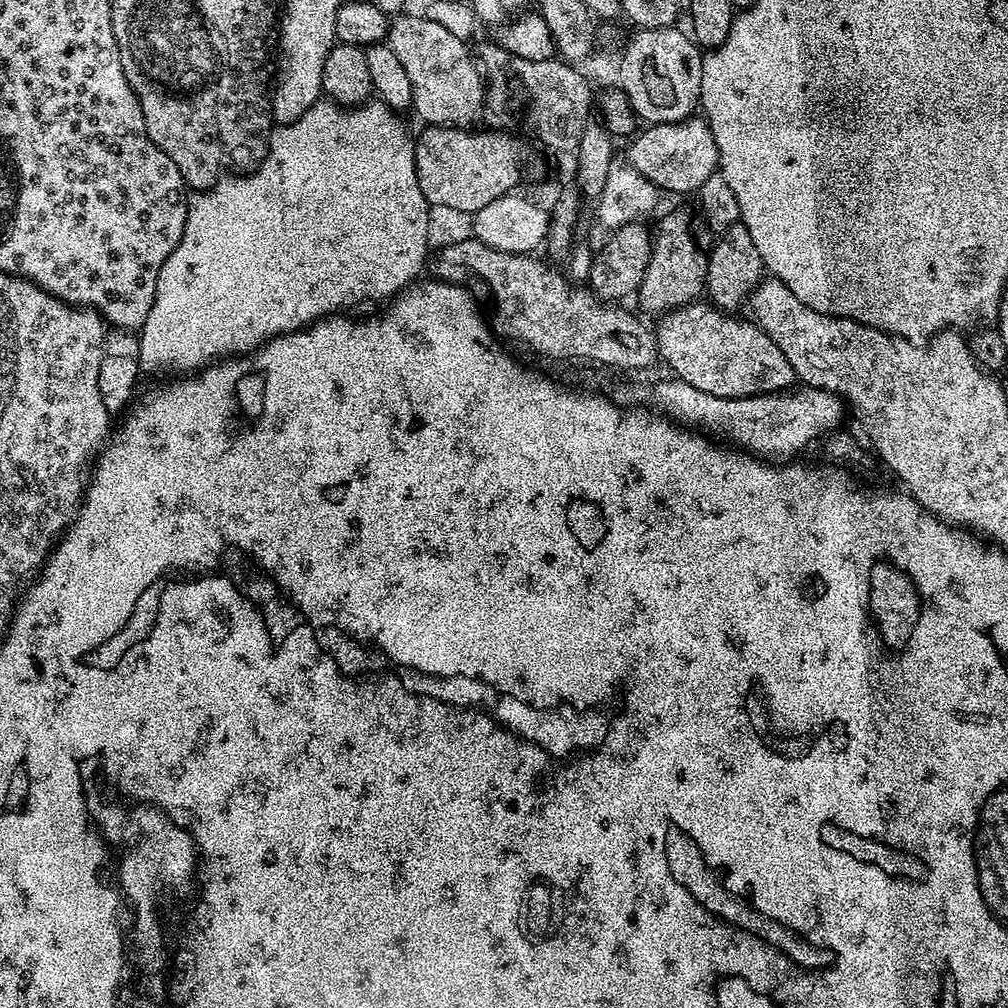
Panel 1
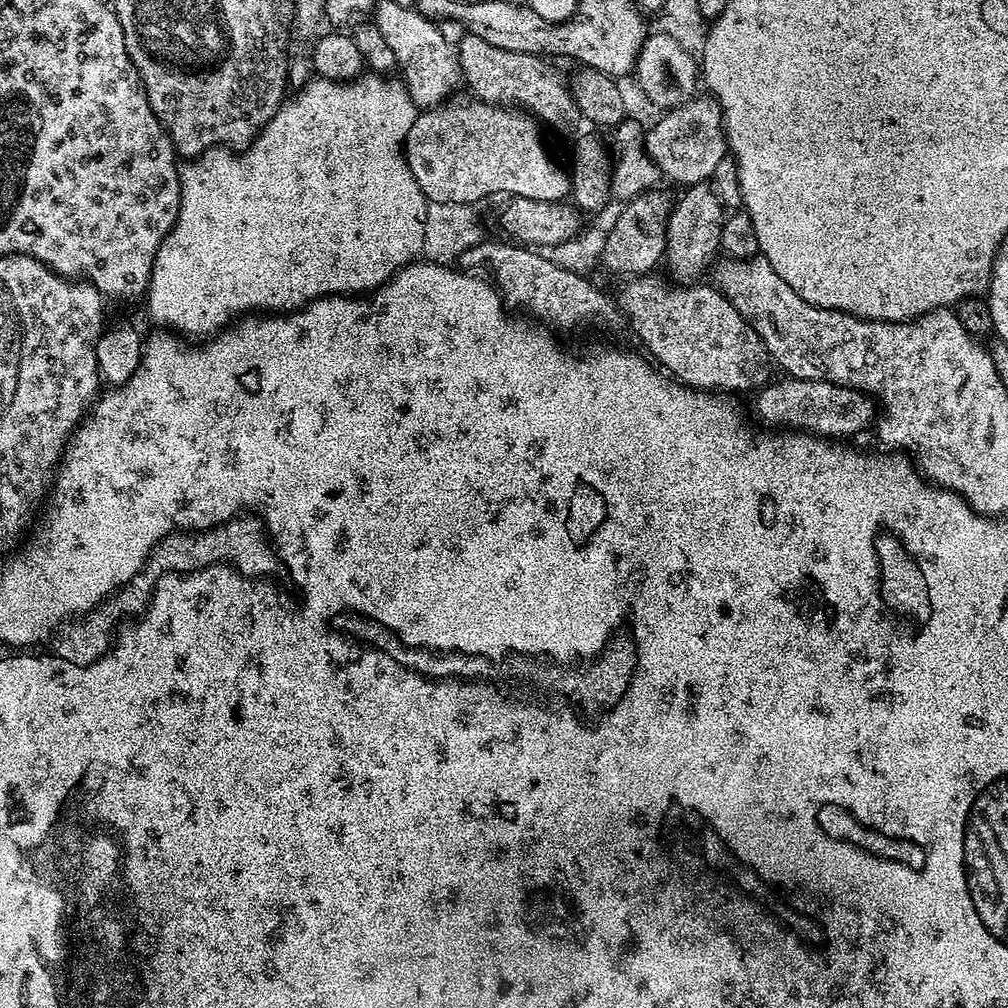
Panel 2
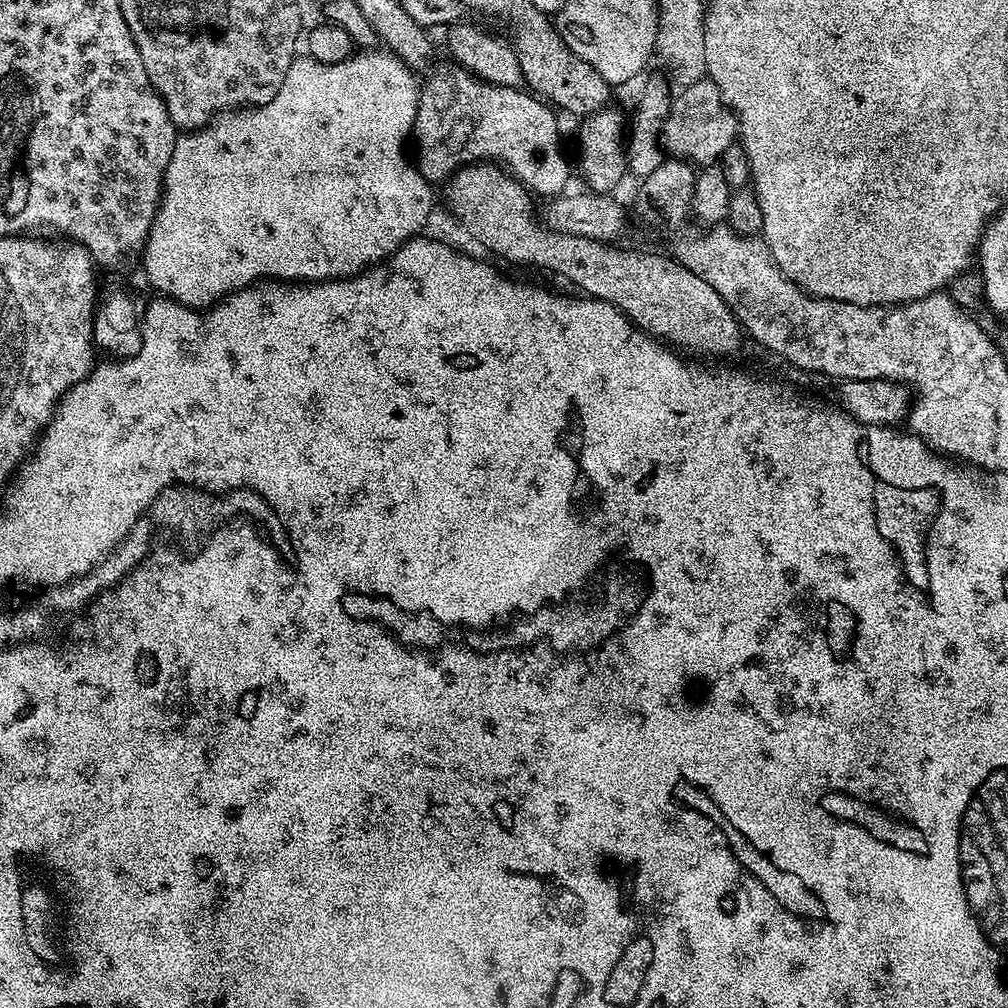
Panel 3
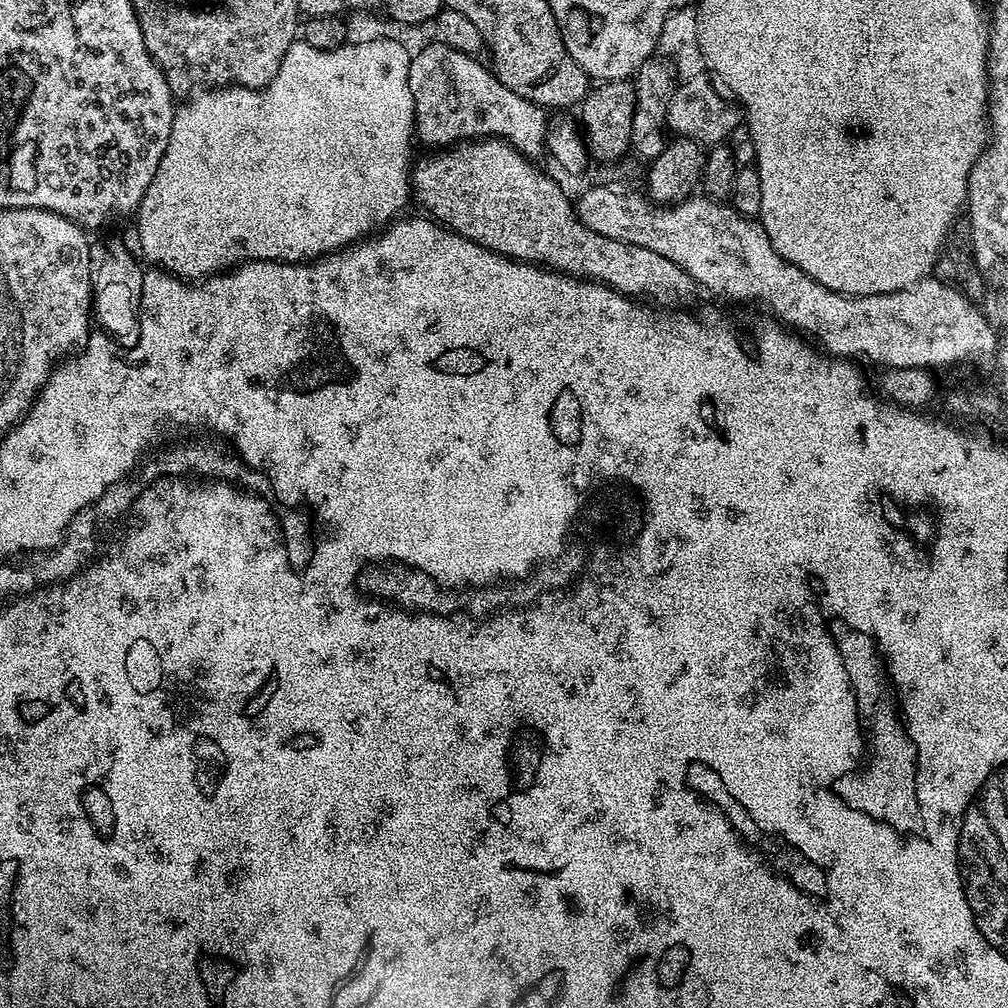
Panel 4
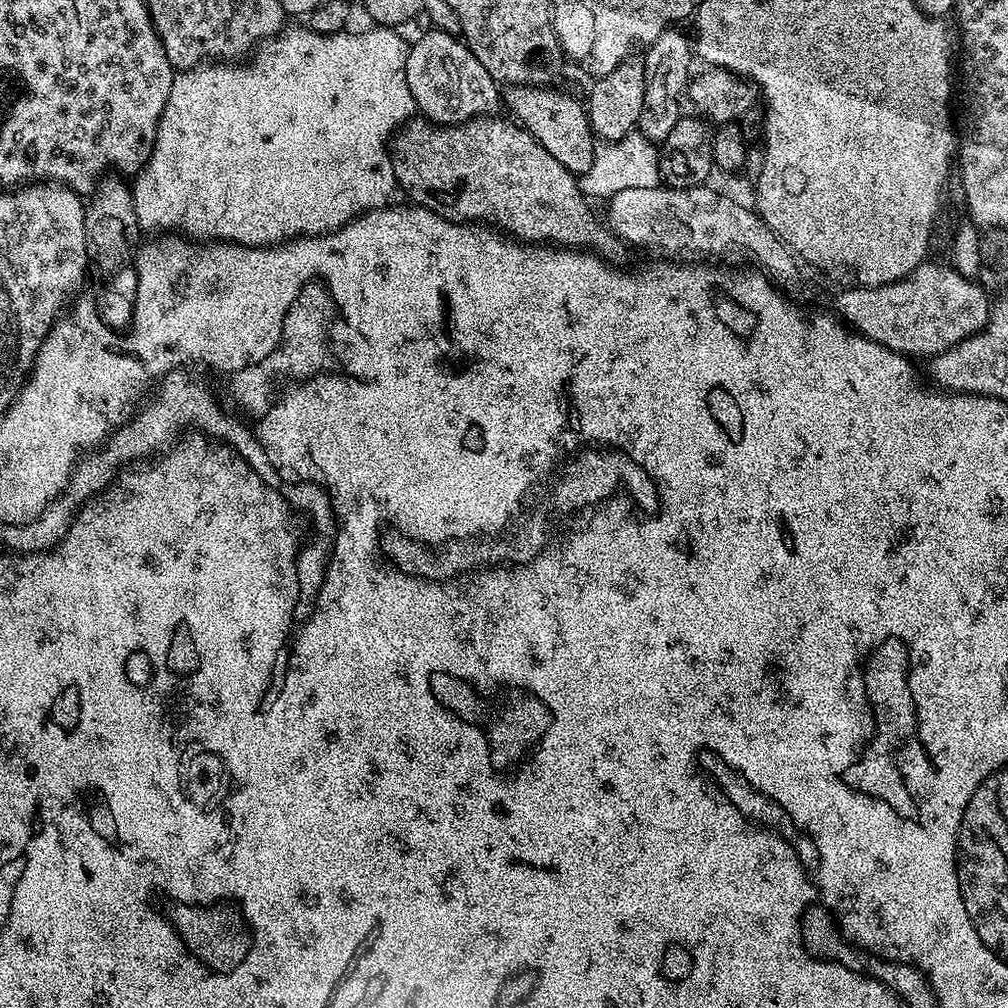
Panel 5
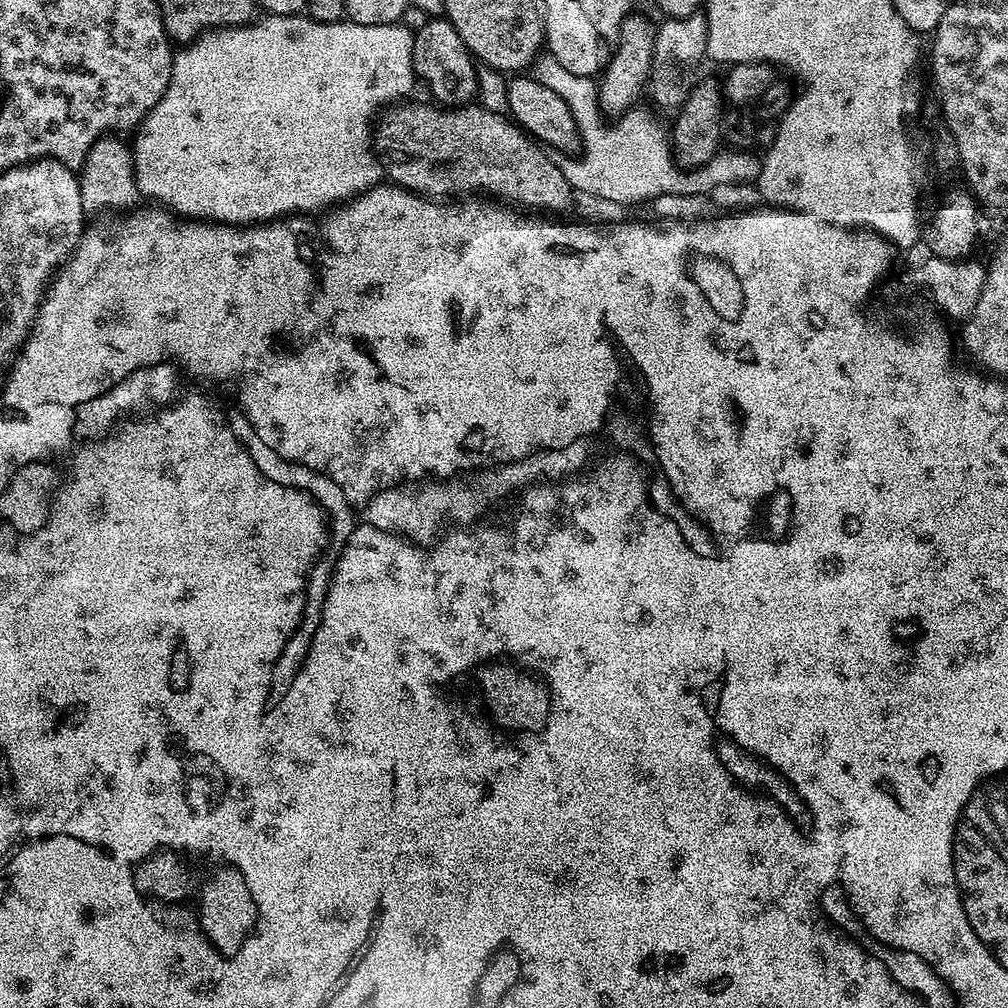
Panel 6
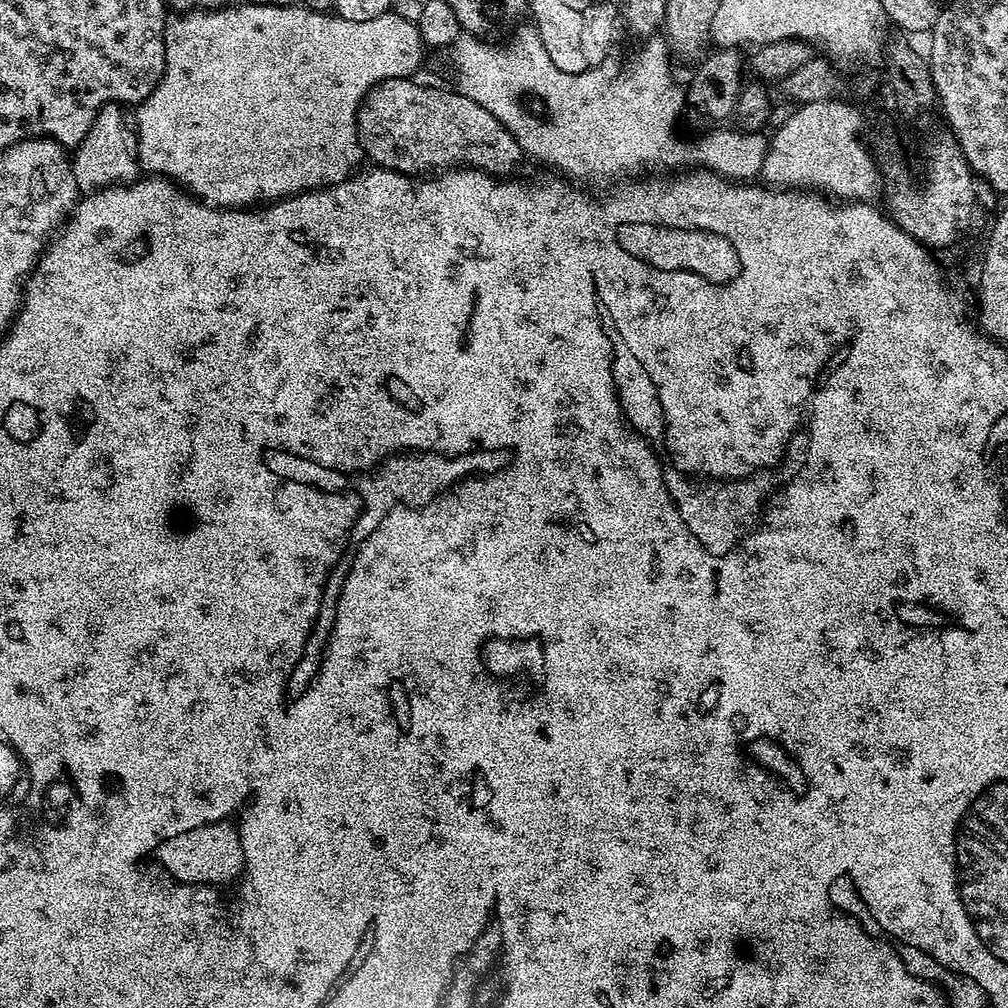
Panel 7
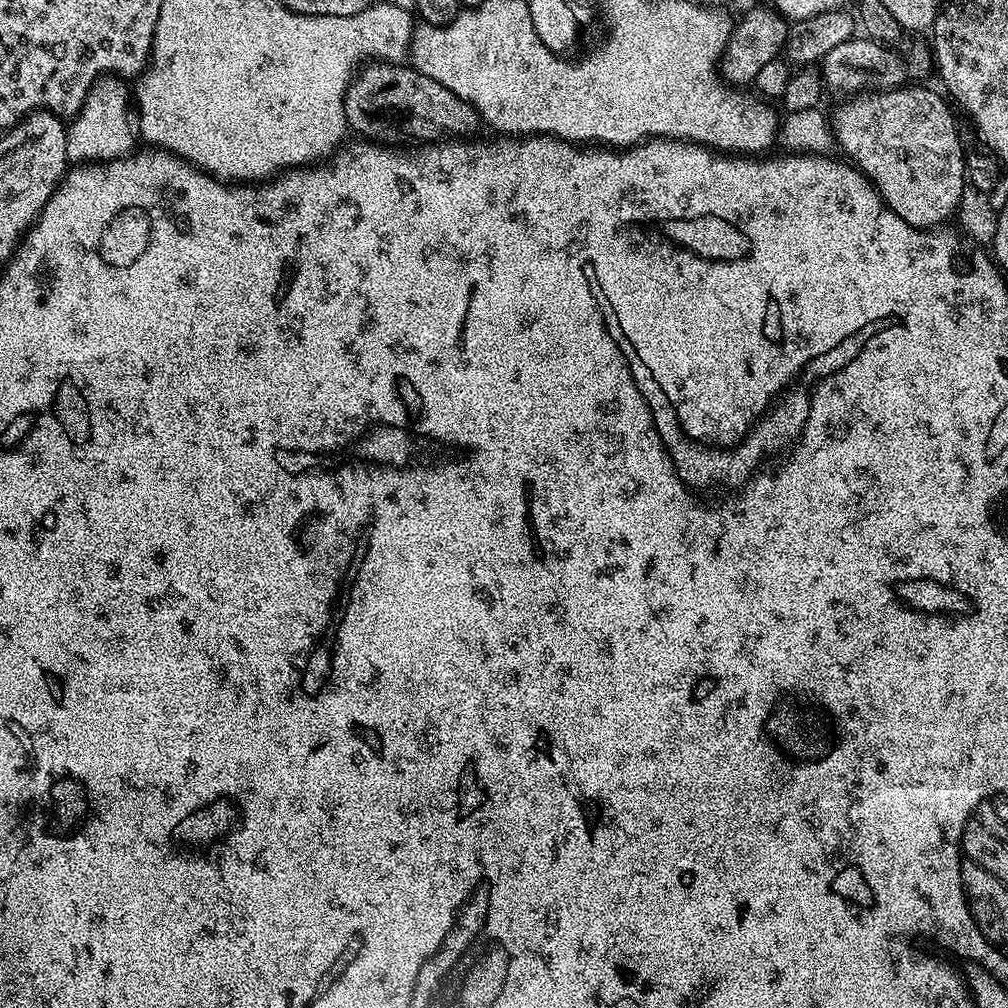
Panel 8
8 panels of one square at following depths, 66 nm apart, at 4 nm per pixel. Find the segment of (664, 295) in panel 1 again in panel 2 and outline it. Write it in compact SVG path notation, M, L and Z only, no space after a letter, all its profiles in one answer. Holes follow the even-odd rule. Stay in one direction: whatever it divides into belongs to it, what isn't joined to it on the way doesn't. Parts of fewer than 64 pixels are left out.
M711 183L690 184L672 205L668 216L668 233L666 234L667 275L676 282L696 282L708 268L712 255L717 255L720 235L726 215L726 205L718 198ZM672 275L672 276L671 276Z

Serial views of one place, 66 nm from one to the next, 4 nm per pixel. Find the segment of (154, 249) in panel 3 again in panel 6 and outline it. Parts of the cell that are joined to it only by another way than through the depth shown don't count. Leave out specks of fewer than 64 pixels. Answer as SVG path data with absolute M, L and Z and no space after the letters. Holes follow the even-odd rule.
M264 14L235 28L214 28L203 33L195 42L181 47L173 55L172 73L166 86L166 94L162 94L158 106L154 106L154 110L148 112L148 117L140 123L135 133L136 144L131 145L132 161L136 167L136 185L141 197L145 201L155 202L159 207L175 212L181 218L213 224L251 226L275 222L281 218L292 218L297 214L320 214L361 196L364 192L369 192L382 180L380 161L377 160L372 146L374 121L381 110L411 97L408 95L412 92L412 80L414 81L413 33L402 23L382 26L362 26L351 22L327 24L318 22L307 14L299 16Z

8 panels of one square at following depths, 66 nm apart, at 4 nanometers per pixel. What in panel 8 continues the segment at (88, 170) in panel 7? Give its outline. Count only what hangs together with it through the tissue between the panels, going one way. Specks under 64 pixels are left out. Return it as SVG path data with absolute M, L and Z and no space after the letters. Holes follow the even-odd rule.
M105 74L92 85L86 102L67 125L66 154L69 165L103 162L131 153L141 143L140 118L133 93L123 79ZM137 143L137 144L136 144ZM136 144L136 145L135 145Z

